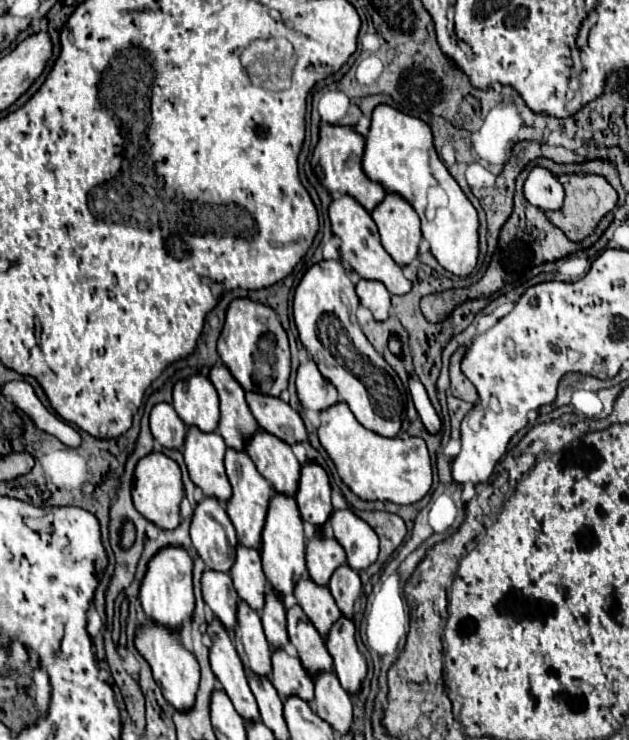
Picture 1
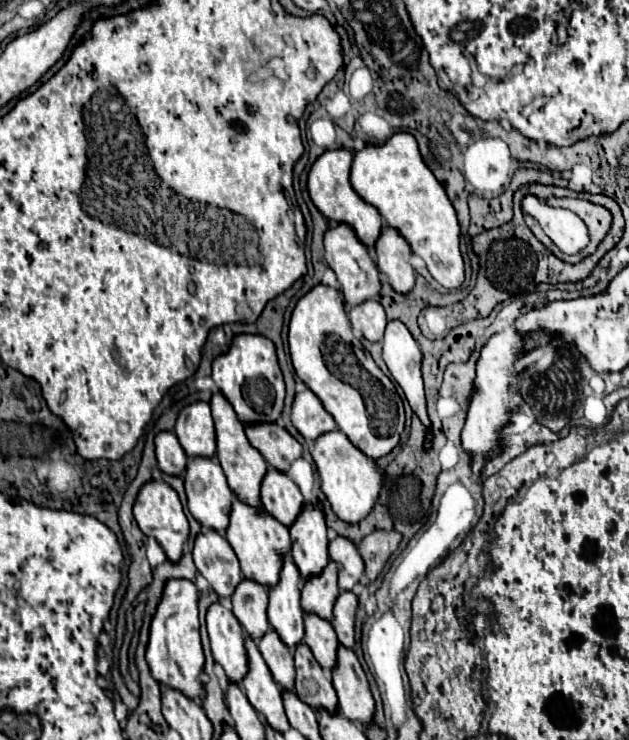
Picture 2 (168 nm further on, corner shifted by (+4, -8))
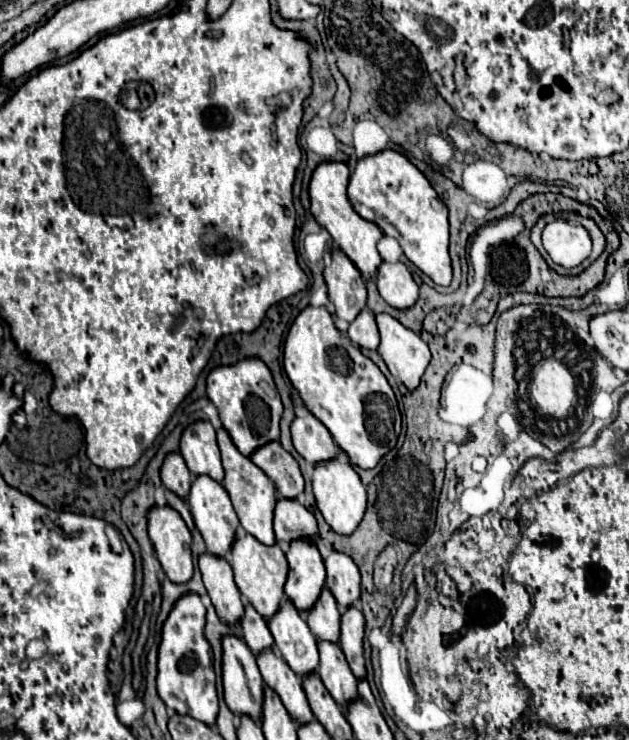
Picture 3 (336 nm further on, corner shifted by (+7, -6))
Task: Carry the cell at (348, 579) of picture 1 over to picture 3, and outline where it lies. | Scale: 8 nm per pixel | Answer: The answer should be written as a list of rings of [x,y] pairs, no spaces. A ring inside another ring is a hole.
[[[348,606],[340,618],[340,648],[354,672],[356,678],[364,678],[364,656],[362,656],[362,638],[364,638],[364,616],[356,606]]]

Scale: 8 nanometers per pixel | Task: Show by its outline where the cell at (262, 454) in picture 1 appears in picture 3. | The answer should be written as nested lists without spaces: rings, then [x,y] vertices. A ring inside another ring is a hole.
[[[278,498],[274,508],[274,532],[276,532],[276,540],[282,544],[284,550],[296,538],[316,540],[318,536],[316,528],[318,526],[314,514],[308,508],[304,508],[298,500]]]

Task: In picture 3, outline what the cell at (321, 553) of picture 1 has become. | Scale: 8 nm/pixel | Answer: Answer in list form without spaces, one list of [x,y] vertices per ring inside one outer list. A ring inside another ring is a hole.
[[[326,586],[324,592],[320,594],[320,600],[316,600],[316,608],[312,608],[312,612],[306,612],[306,622],[318,640],[338,642],[340,612],[336,600],[332,600],[332,592],[328,592]]]

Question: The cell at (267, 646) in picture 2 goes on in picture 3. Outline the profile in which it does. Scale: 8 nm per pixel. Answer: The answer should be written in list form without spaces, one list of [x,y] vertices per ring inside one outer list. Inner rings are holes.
[[[268,648],[268,652],[260,652],[260,656],[256,656],[256,662],[264,682],[278,692],[290,716],[296,722],[314,720],[306,694],[300,686],[300,678],[296,676],[296,672],[292,672],[292,668],[288,668],[288,664],[284,664],[284,658],[280,658],[272,648]]]

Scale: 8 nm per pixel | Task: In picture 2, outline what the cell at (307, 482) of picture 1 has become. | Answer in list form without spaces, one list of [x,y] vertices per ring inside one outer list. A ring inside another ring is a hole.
[[[309,504],[305,506],[303,514],[299,516],[299,522],[295,522],[295,526],[291,526],[291,558],[293,564],[299,570],[299,576],[303,580],[311,578],[311,576],[319,576],[323,572],[323,568],[329,564],[329,556],[327,556],[327,526],[323,522],[323,508],[321,504],[317,504],[315,508],[311,508]]]

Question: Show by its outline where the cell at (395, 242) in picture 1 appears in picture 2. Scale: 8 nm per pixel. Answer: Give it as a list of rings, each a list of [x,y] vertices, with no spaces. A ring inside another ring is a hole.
[[[389,226],[383,228],[383,234],[379,236],[379,242],[375,244],[375,262],[381,270],[381,274],[387,276],[387,282],[397,294],[409,294],[415,286],[415,270],[409,264],[411,258],[411,246],[395,234]]]

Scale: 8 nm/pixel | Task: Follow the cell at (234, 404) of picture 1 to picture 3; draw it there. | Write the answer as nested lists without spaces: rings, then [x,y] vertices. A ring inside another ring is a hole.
[[[220,426],[216,430],[218,436],[218,446],[222,452],[222,466],[224,466],[224,488],[230,494],[230,500],[236,508],[240,526],[252,534],[258,542],[270,546],[276,542],[274,530],[272,530],[272,512],[274,512],[274,504],[276,504],[276,492],[268,480],[268,476],[264,476],[264,472],[260,472],[260,468],[256,468],[256,464],[252,464],[252,460],[248,456],[240,456],[240,452],[236,452],[236,446],[232,444],[232,438],[228,436],[228,432],[224,432],[224,428]]]

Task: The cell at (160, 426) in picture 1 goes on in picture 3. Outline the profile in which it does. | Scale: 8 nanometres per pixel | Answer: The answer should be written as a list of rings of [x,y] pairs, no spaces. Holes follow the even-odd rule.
[[[168,452],[168,456],[164,458],[164,464],[160,468],[160,478],[164,482],[164,486],[172,492],[176,492],[178,496],[186,496],[192,484],[192,476],[184,464],[184,458],[180,456],[180,452]]]

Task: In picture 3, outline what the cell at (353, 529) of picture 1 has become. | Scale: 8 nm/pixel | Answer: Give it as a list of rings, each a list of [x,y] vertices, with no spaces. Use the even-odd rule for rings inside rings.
[[[330,552],[324,558],[326,586],[334,594],[340,610],[346,610],[360,598],[360,572],[350,556],[344,552]]]

